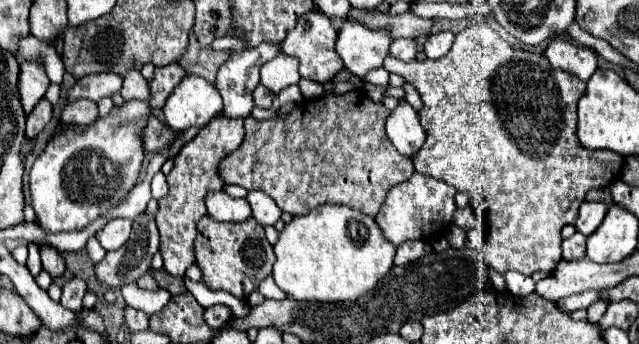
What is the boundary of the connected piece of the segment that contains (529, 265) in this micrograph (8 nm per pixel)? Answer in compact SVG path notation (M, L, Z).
M474 24L474 26L468 26L462 32L458 32L456 38L454 38L452 50L444 58L424 60L424 62L418 62L418 60L402 62L402 60L394 58L392 54L388 54L384 58L384 62L394 62L392 70L396 74L404 76L406 82L416 88L416 92L420 94L420 98L424 102L424 108L420 112L420 122L422 122L422 126L424 126L428 136L426 136L424 146L420 148L420 152L414 156L416 172L432 176L432 178L440 178L440 180L452 184L456 190L466 192L470 196L474 208L478 210L478 214L482 214L486 218L486 224L488 224L488 238L486 238L486 244L484 244L484 250L482 250L484 252L484 260L500 274L504 274L508 270L520 270L522 274L528 274L528 276L532 276L538 270L552 272L554 266L562 258L562 250L560 250L560 242L562 242L560 230L562 230L562 226L564 224L572 224L576 220L576 210L584 202L584 196L586 196L586 192L590 188L612 186L620 178L620 172L622 172L622 156L620 154L612 154L612 150L584 150L580 146L578 138L576 138L576 122L578 122L576 106L578 106L578 100L586 92L586 84L580 82L574 74L570 74L566 70L552 68L546 56L510 46L488 24Z

